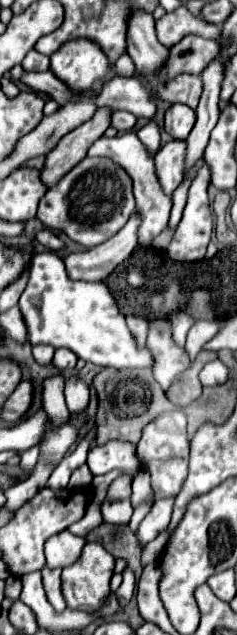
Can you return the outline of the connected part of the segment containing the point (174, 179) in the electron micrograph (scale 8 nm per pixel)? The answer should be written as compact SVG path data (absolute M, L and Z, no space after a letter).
M172 139L156 153L156 173L164 193L172 195L172 191L180 185L186 169L186 141Z

